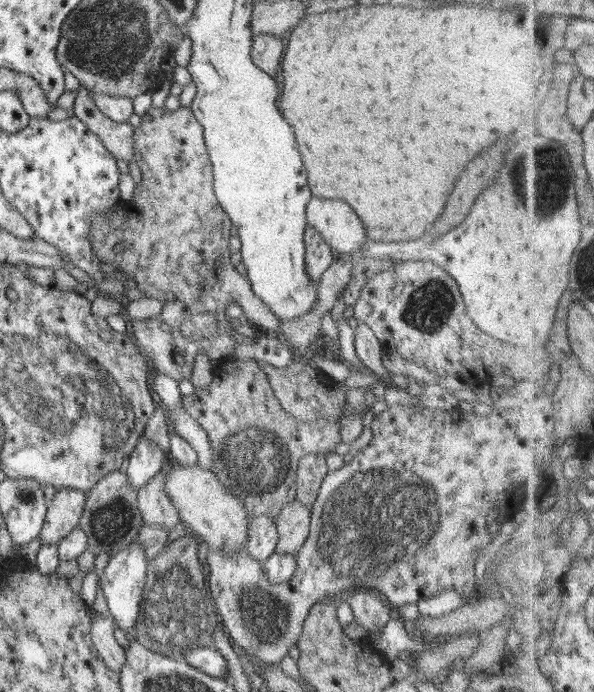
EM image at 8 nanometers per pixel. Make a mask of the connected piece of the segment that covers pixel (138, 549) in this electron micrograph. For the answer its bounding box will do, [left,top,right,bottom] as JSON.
[99,538,148,634]

